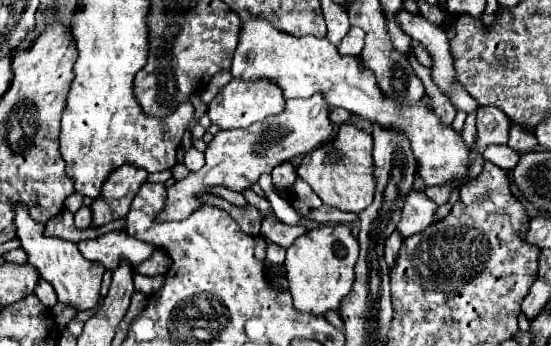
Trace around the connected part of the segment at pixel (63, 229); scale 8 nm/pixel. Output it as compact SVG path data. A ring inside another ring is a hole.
M66 208L62 210L62 215L58 215L56 219L52 219L52 221L46 225L46 233L48 233L48 235L60 237L60 239L66 239L66 241L74 241L74 243L78 243L78 241L81 240L94 239L114 230L126 229L127 225L124 219L114 220L96 229L89 228L89 232L76 229L74 217L72 217L72 213Z

